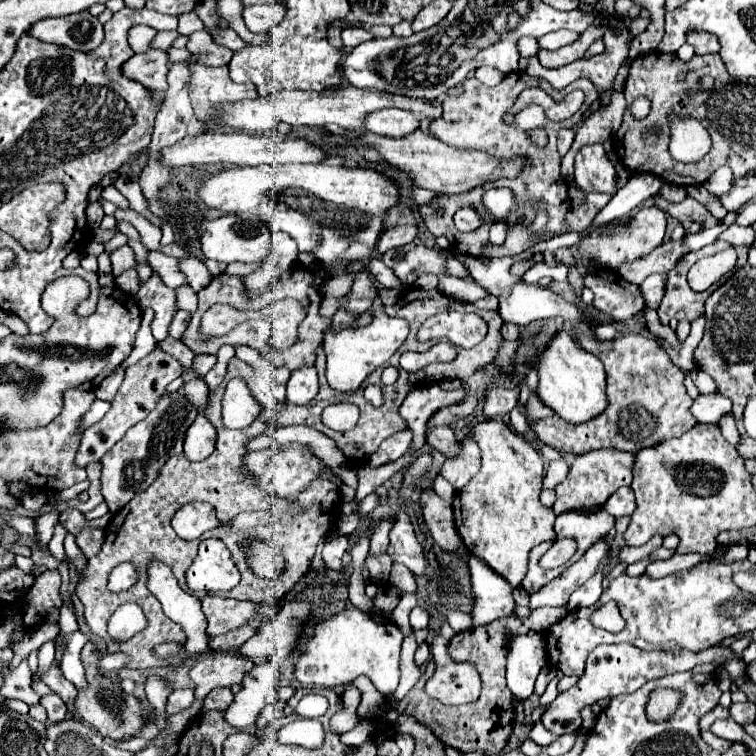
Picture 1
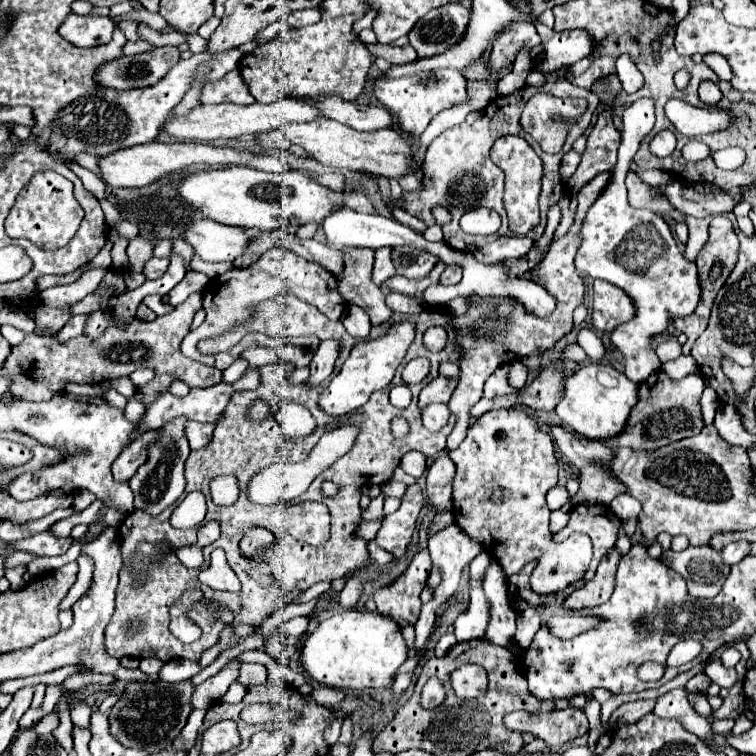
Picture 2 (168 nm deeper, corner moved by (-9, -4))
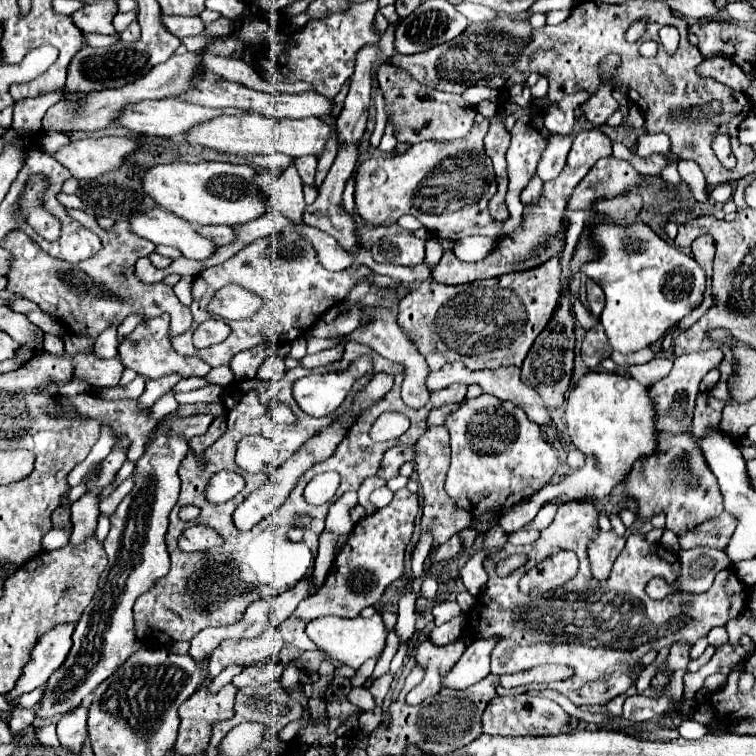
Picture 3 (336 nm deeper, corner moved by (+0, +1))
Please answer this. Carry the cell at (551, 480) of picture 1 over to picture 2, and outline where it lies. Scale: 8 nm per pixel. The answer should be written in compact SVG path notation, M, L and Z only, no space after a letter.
M556 485L556 487L552 487L552 491L548 491L546 501L548 501L548 507L554 511L554 509L560 509L562 505L566 505L568 497L570 497L568 489L562 485Z

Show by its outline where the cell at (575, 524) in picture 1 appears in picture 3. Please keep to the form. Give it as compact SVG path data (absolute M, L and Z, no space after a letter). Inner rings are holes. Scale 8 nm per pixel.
M567 502L567 504L559 506L551 526L542 530L540 537L533 544L521 546L521 548L513 548L513 546L509 548L509 552L529 556L529 562L525 566L521 566L519 570L515 570L509 578L497 578L495 576L497 554L487 558L483 562L483 568L489 574L489 582L487 582L483 594L477 596L477 604L469 612L469 622L467 622L469 628L465 628L465 632L461 636L461 642L465 642L465 646L469 646L477 638L493 638L493 636L499 638L497 646L491 652L491 674L515 674L515 672L529 670L529 668L539 666L539 664L567 664L567 666L573 666L575 674L569 680L553 682L553 684L543 686L543 688L553 688L553 690L565 694L575 706L583 706L583 704L587 704L587 706L605 706L611 698L615 698L617 694L623 694L637 680L637 674L641 672L641 668L635 668L633 664L637 664L637 660L643 654L647 654L649 648L653 648L653 650L669 648L673 644L673 640L687 640L689 644L695 644L697 638L707 636L707 632L711 628L725 626L731 620L731 616L741 614L743 604L747 604L747 596L749 596L749 586L745 586L737 578L737 574L729 568L729 570L719 572L715 576L715 582L713 582L711 590L707 590L703 594L689 594L689 596L685 596L685 594L669 594L665 600L647 598L645 584L653 576L663 576L667 583L674 583L680 575L680 564L678 559L675 561L673 554L659 552L659 550L665 550L663 546L649 544L645 540L645 536L641 536L641 534L629 534L627 536L627 544L625 544L625 548L621 550L619 558L613 564L613 574L605 582L593 580L587 553L587 542L591 540L595 530L599 530L597 516L599 516L597 508L593 504L589 504L589 502ZM558 550L571 550L571 552L576 553L579 559L579 569L576 576L567 582L567 586L561 586L559 590L555 590L553 596L523 594L519 590L519 578L523 574L527 574L527 570L531 570L531 566L541 563L546 557ZM593 594L601 594L601 596L593 596ZM681 600L691 602L691 606L683 608ZM701 602L703 602L703 620L689 620L689 618L699 618Z

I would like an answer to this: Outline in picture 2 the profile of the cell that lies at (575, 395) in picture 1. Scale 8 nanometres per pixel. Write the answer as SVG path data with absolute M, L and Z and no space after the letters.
M588 363L586 369L566 375L562 383L564 397L554 411L562 423L588 439L608 439L618 435L626 425L630 409L638 401L638 385L628 381L622 371L604 363Z

